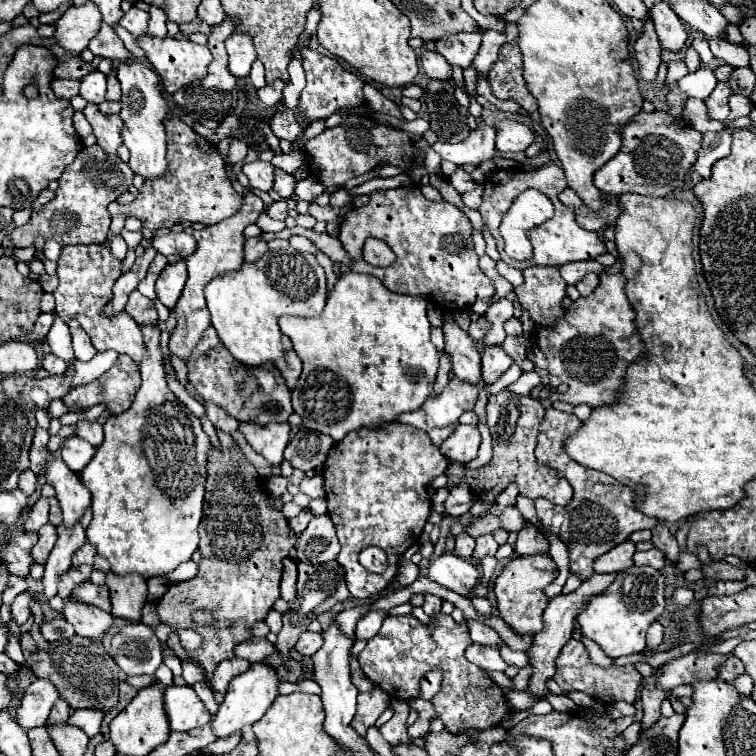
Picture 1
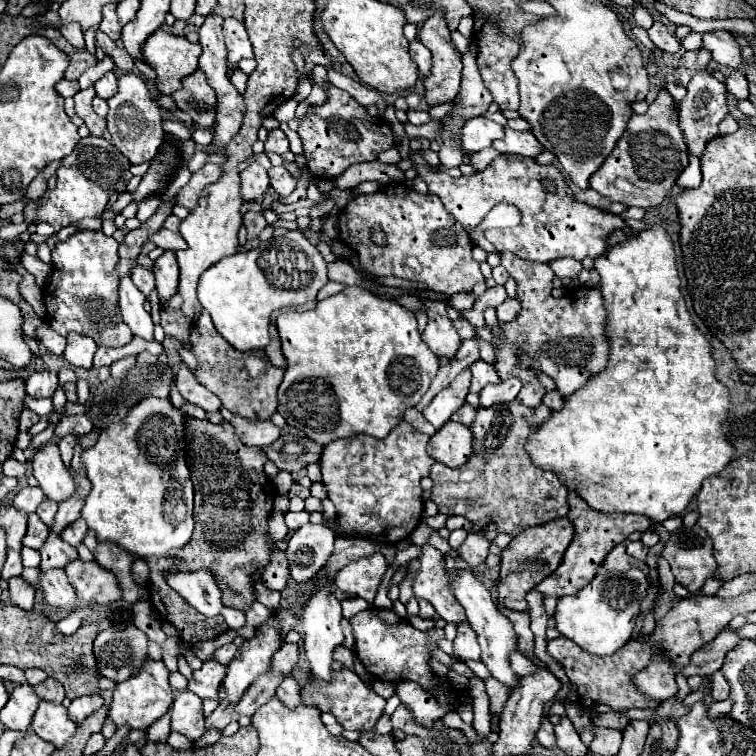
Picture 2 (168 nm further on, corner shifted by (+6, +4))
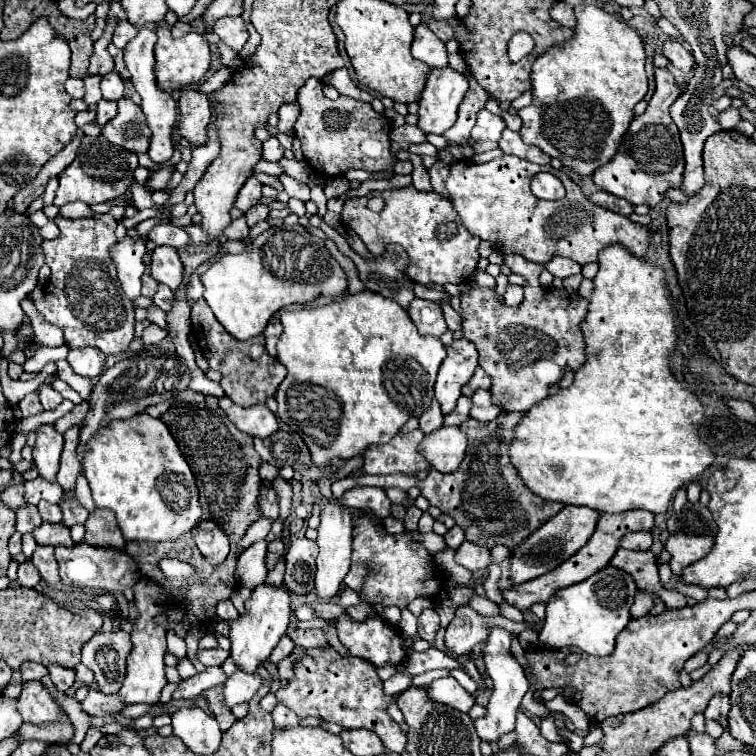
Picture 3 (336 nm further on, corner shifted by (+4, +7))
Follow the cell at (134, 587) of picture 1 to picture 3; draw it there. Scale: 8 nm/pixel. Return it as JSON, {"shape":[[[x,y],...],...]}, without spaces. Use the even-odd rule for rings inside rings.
{"shape":[[[95,508],[95,512],[89,514],[85,522],[85,542],[91,546],[111,546],[111,548],[125,546],[115,514],[111,510]]]}

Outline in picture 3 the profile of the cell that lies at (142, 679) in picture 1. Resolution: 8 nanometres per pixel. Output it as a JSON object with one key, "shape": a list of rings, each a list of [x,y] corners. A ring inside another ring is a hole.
{"shape":[[[79,663],[75,667],[75,682],[71,688],[69,688],[65,694],[71,698],[74,697],[74,694],[78,688],[80,688],[82,685],[87,684],[91,685],[94,682],[94,674],[89,670],[87,667],[85,667],[84,664]]]}

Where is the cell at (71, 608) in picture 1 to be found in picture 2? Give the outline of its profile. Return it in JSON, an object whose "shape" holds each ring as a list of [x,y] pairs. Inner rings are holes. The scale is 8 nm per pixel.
{"shape":[[[57,569],[57,573],[41,573],[41,587],[45,593],[45,601],[51,607],[57,607],[67,613],[75,609],[77,593],[73,585],[67,581],[67,575],[63,569]]]}

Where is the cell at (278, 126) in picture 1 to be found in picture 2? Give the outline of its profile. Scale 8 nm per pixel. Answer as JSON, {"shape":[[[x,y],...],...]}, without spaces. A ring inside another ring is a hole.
{"shape":[[[281,129],[269,131],[269,137],[265,141],[265,151],[275,151],[279,155],[289,151],[289,141],[287,141],[287,137],[285,137],[285,133]]]}

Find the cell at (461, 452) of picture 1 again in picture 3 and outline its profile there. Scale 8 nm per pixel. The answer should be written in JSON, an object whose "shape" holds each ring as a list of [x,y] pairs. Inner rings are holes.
{"shape":[[[441,426],[421,440],[417,452],[429,462],[431,468],[449,474],[461,464],[465,456],[465,446],[465,436],[457,426]]]}

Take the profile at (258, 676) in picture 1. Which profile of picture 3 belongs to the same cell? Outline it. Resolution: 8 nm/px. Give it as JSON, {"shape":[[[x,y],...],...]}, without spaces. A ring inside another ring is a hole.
{"shape":[[[259,584],[253,588],[251,598],[245,600],[245,612],[239,614],[235,620],[227,620],[229,624],[229,640],[231,640],[231,656],[235,664],[243,670],[253,674],[259,666],[259,662],[267,660],[271,650],[277,646],[281,636],[285,636],[287,626],[291,622],[291,610],[289,610],[289,594],[283,586],[271,586],[271,584]]]}

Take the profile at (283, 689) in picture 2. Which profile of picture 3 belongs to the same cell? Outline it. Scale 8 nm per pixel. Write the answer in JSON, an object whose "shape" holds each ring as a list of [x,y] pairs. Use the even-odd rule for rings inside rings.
{"shape":[[[277,704],[273,710],[273,732],[285,730],[285,728],[293,728],[299,724],[297,714],[293,714],[293,710],[289,710],[287,706]]]}

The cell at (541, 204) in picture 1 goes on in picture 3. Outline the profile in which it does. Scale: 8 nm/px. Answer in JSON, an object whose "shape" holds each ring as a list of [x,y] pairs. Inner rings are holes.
{"shape":[[[517,254],[505,256],[505,264],[515,274],[521,274],[527,280],[525,298],[519,306],[511,308],[495,294],[495,290],[487,288],[469,288],[461,292],[461,320],[463,320],[463,336],[477,346],[479,352],[479,366],[491,376],[491,400],[495,406],[501,406],[503,412],[527,412],[533,404],[541,402],[547,396],[547,388],[561,380],[563,370],[579,370],[581,362],[585,360],[583,350],[583,334],[581,334],[581,320],[587,314],[587,300],[579,294],[575,296],[557,296],[547,288],[541,288],[539,276],[545,270],[541,264],[533,264]]]}

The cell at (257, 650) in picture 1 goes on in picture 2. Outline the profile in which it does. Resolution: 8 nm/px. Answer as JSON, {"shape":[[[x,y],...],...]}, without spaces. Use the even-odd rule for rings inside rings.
{"shape":[[[227,643],[227,645],[223,645],[223,647],[219,647],[219,649],[215,651],[213,659],[227,665],[227,663],[235,657],[235,653],[237,653],[237,645],[235,645],[235,643]]]}

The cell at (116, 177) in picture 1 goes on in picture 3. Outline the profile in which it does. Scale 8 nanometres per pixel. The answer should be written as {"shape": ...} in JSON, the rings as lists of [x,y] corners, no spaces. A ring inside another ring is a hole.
{"shape":[[[85,136],[75,160],[59,174],[59,188],[53,204],[63,206],[67,202],[83,200],[87,204],[107,202],[127,192],[133,182],[133,172],[137,168],[137,154],[107,142],[103,136]]]}

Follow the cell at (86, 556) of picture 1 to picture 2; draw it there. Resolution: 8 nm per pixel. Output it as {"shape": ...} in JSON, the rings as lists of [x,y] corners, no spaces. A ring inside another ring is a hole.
{"shape":[[[77,519],[71,527],[67,527],[63,533],[61,533],[61,539],[73,547],[79,547],[83,543],[83,537],[87,533],[87,525],[83,525],[83,519]]]}

